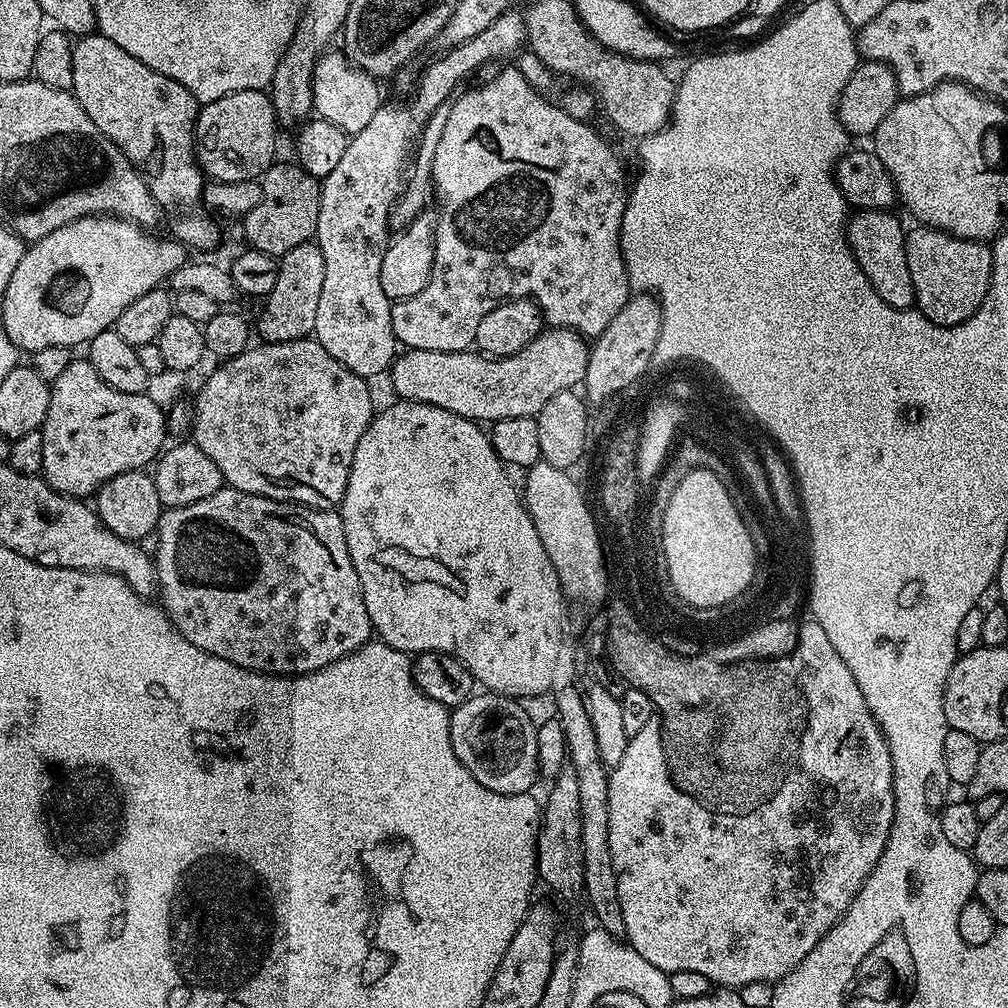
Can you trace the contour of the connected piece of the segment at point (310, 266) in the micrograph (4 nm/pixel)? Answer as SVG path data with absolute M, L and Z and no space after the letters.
M314 242L294 246L294 250L279 257L274 290L270 290L263 301L264 313L260 316L259 339L277 344L311 337L316 331L314 318L318 318L318 298L322 295L322 281L325 278L326 266L322 263L322 250Z

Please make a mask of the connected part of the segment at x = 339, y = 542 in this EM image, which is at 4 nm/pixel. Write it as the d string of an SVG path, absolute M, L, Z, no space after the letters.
M223 487L210 498L202 498L202 502L194 502L190 506L169 508L161 511L160 523L156 526L156 582L159 585L159 603L168 618L186 638L186 642L194 642L198 650L206 650L218 658L226 658L226 662L234 662L234 666L242 666L251 672L266 672L278 676L301 676L313 672L315 668L325 668L338 658L348 656L363 644L373 639L370 614L366 614L366 602L362 598L362 586L358 582L358 574L354 570L354 562L350 558L350 550L346 546L346 534L340 521L339 511L322 508L307 508L304 504L291 504L285 500L266 498L258 494L246 494L237 488Z

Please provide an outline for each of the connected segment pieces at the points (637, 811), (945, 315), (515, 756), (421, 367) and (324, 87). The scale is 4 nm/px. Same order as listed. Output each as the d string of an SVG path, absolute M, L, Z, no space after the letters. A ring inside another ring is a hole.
M808 618L799 625L797 646L785 657L772 660L745 660L735 665L738 675L750 682L750 692L756 698L756 712L740 712L740 732L732 728L732 736L724 740L724 748L716 748L716 760L704 760L704 768L680 768L676 758L670 760L662 750L662 730L652 726L639 730L630 737L626 755L608 778L608 801L610 802L610 858L614 858L614 870L618 882L618 898L626 923L625 939L641 954L646 962L669 974L693 972L705 976L709 985L733 990L744 990L747 984L771 985L793 972L814 950L821 938L844 917L854 898L862 890L866 878L874 870L878 858L882 858L892 823L896 817L892 793L892 759L880 724L874 718L854 674L838 658L838 650L826 638L826 630L817 620ZM766 686L782 686L781 694L766 694Z
M916 226L904 237L906 266L910 266L910 282L914 282L915 307L943 328L964 324L982 306L990 290L992 249L978 240L963 240L937 228Z
M487 690L479 694L469 696L466 702L450 712L450 742L454 746L454 754L458 754L458 762L462 762L462 766L466 766L466 770L486 786L486 790L507 796L531 793L532 783L538 780L538 742L534 720L528 717L519 699Z
M553 328L541 331L518 354L491 357L476 350L467 352L439 352L438 350L418 350L410 348L401 351L392 361L390 377L392 388L401 400L413 400L430 406L442 406L442 410L450 410L467 420L491 422L502 418L522 418L535 416L554 398L556 392L572 390L583 381L587 374L589 345L585 337L570 328Z
M324 51L318 58L314 66L314 78L312 79L312 110L319 119L331 122L333 126L338 126L347 136L352 137L358 134L358 130L363 130L378 114L382 103L380 88L377 77L363 72L361 68L356 68L348 61L348 57L343 51Z

